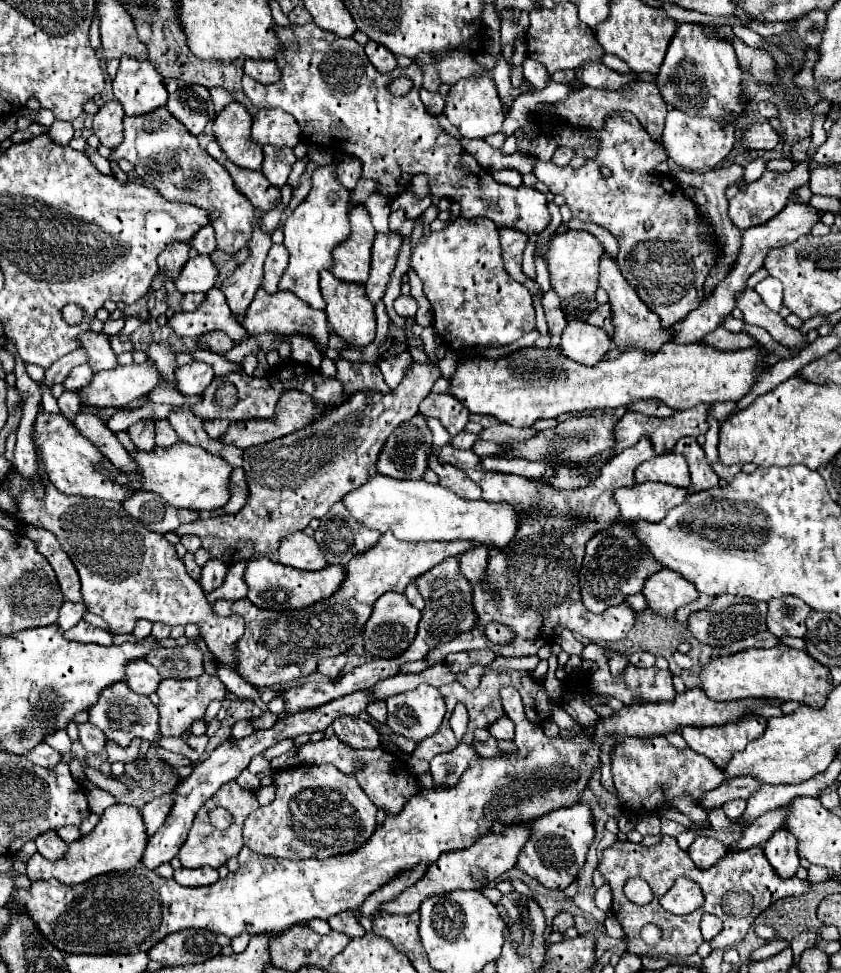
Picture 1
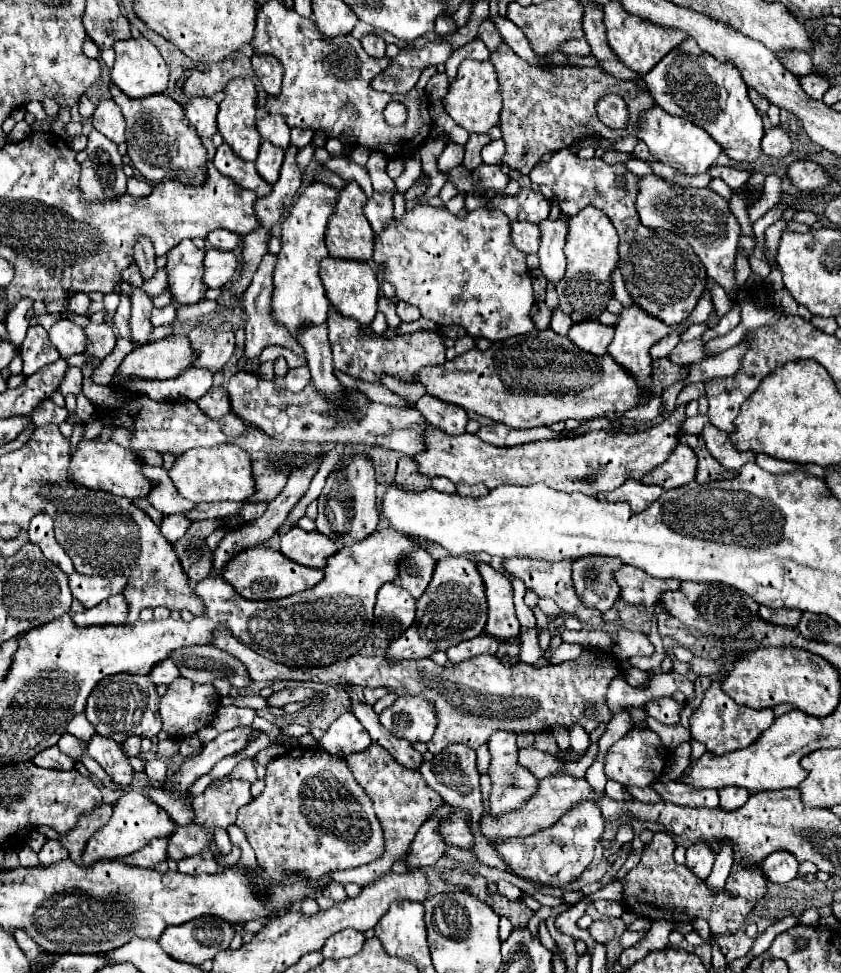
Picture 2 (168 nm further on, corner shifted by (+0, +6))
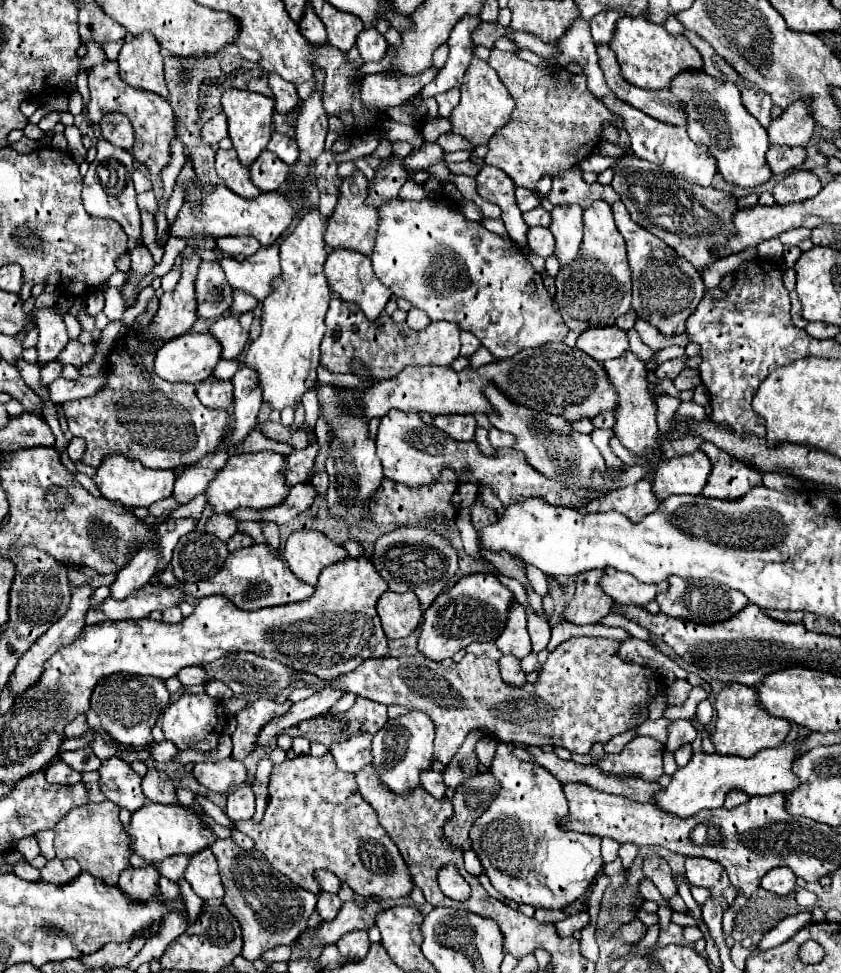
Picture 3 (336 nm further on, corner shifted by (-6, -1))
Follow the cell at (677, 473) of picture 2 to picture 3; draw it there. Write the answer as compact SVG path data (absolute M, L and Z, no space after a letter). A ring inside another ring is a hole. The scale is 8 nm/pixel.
M696 450L686 456L676 456L672 460L664 460L656 468L652 476L652 490L660 500L672 494L696 496L706 486L710 472L712 462L702 450Z

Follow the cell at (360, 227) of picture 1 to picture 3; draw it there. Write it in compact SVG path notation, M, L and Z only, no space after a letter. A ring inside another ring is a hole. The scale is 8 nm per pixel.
M354 172L350 178L344 178L338 190L338 204L334 208L334 214L328 218L324 240L330 248L348 248L360 254L370 254L374 248L376 228L378 228L378 212L376 208L370 208L364 204L368 194L368 180L362 172Z

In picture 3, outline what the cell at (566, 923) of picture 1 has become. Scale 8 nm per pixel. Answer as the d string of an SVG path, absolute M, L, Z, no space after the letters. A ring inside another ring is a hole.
M580 912L580 914L576 914L576 916L564 918L562 922L556 922L554 926L556 926L556 932L566 938L566 936L572 936L574 932L582 930L586 924L588 924L588 912Z

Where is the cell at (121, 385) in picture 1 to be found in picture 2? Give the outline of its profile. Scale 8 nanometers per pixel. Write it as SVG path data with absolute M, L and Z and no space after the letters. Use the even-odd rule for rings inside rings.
M166 337L136 347L116 369L122 377L132 379L174 379L186 371L194 359L188 337Z

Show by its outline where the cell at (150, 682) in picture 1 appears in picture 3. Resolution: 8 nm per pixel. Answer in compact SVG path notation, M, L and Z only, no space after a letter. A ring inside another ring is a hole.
M192 666L192 668L184 668L178 672L178 678L184 686L196 686L196 684L204 684L204 682L210 682L214 680L210 674L206 674L204 668L200 666Z

